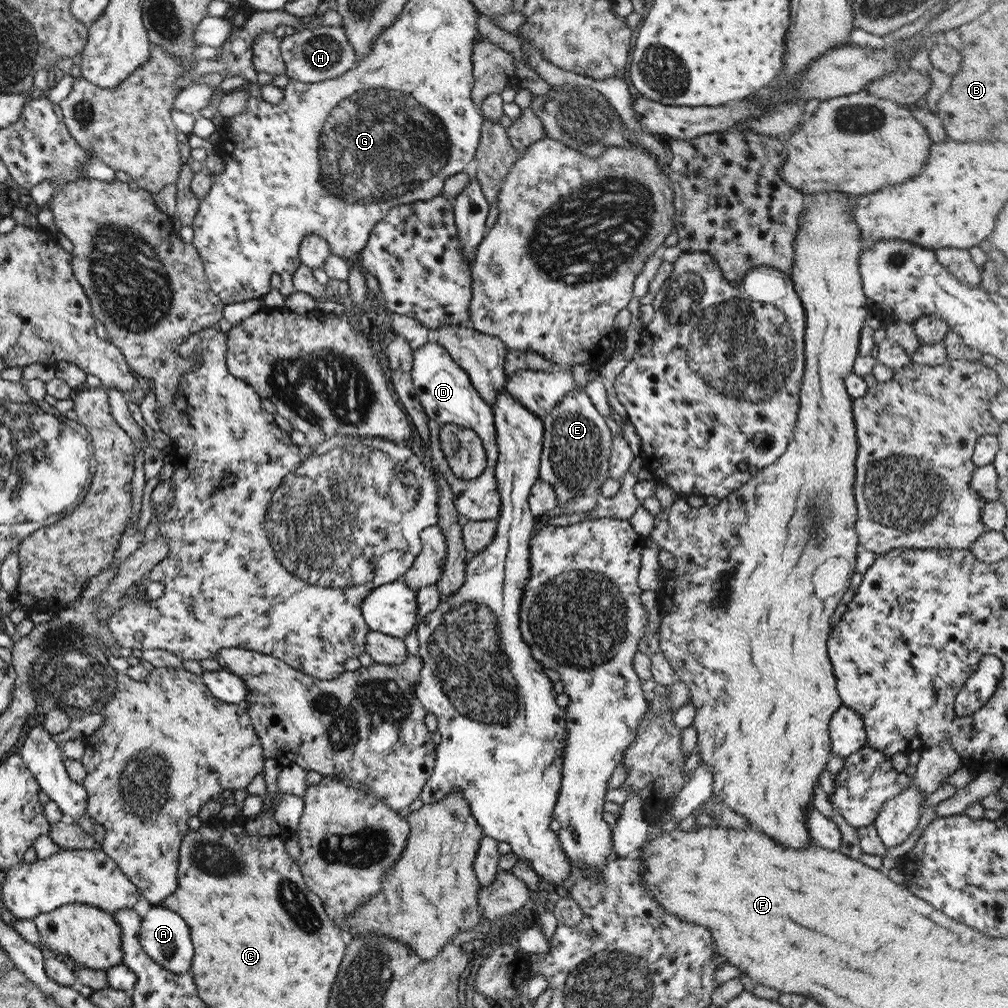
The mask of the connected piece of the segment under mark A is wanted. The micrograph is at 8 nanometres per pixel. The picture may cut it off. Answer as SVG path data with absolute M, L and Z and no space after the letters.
M156 904L151 905L151 908L141 918L141 926L138 930L140 932L139 944L147 956L152 958L154 963L159 963L159 966L167 972L173 974L188 972L194 948L189 942L190 936L185 921L176 912Z

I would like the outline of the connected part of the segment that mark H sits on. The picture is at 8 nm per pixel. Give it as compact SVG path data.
M340 25L322 26L314 29L296 30L291 35L284 35L279 43L280 55L288 79L313 83L341 76L354 67L355 56L347 42Z

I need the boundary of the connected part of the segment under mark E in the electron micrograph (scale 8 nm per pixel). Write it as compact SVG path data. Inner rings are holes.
M583 365L571 368L569 372L576 388L567 393L542 420L544 431L538 468L538 478L550 484L559 507L571 498L598 492L609 477L608 458L612 443L612 435L603 417L583 389L597 377L597 370Z

